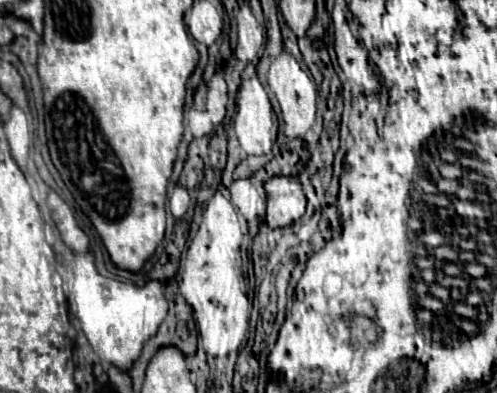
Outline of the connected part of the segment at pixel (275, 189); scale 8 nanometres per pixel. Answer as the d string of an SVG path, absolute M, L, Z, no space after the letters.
M272 177L264 185L268 195L266 223L270 227L286 227L298 221L306 211L302 185L288 177Z

